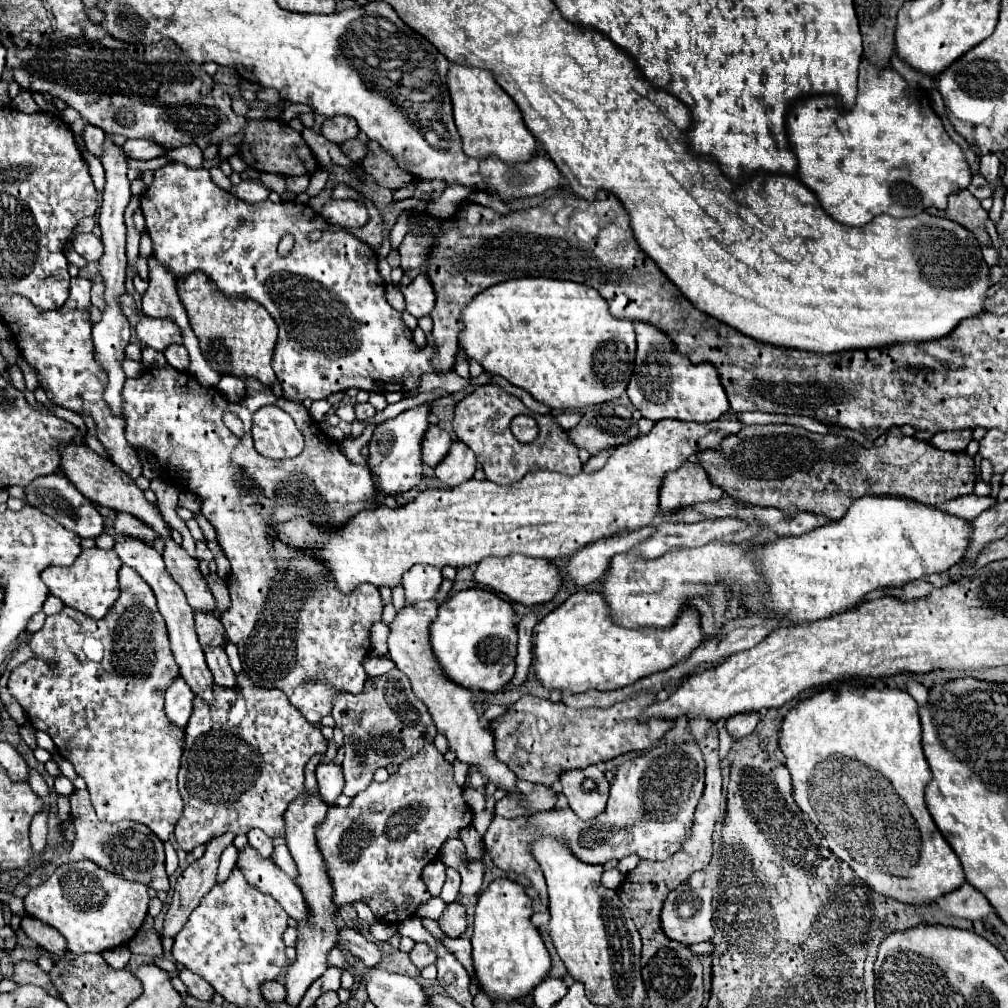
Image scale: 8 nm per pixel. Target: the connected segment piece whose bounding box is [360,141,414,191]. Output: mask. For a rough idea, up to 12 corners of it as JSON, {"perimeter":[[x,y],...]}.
{"perimeter":[[368,141],[360,165],[378,185],[394,191],[414,181],[390,155]]}

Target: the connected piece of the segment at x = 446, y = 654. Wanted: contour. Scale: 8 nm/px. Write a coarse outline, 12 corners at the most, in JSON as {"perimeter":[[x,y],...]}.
{"perimeter":[[466,589],[438,607],[432,649],[458,685],[514,677],[512,603]]}

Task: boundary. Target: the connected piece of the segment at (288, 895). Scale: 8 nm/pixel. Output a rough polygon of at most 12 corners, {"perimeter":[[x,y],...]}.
{"perimeter":[[254,847],[236,867],[254,889],[274,897],[290,917],[306,919],[300,887]]}

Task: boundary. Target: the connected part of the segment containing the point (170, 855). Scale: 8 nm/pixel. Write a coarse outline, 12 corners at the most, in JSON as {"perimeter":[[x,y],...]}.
{"perimeter":[[166,841],[166,873],[172,875],[178,867],[178,855]]}

